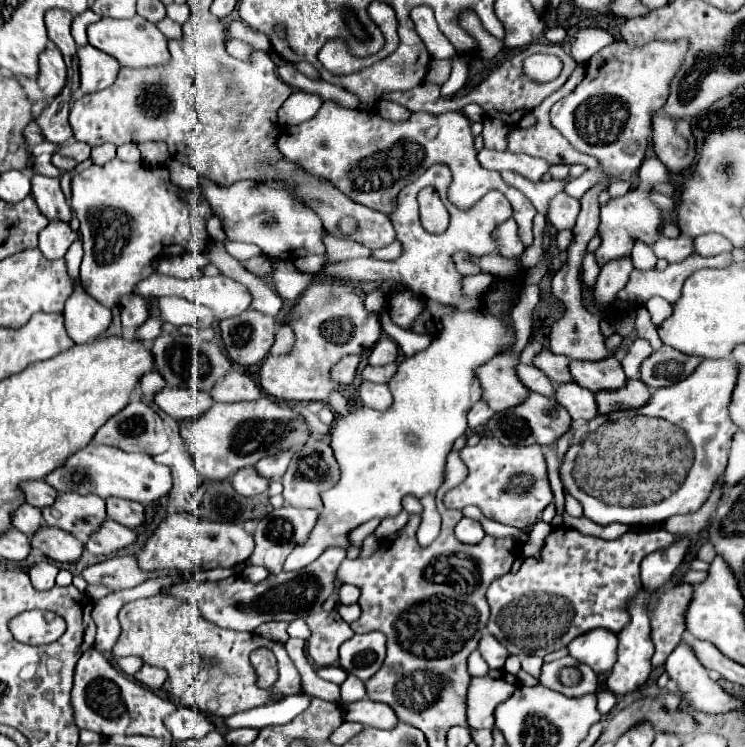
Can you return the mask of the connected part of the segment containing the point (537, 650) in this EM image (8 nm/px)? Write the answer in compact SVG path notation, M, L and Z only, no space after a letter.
M556 527L546 539L546 547L542 549L542 555L538 559L528 557L522 561L520 569L516 573L506 573L502 577L496 577L488 591L486 599L490 605L490 619L488 619L488 631L504 643L510 655L538 655L546 657L552 651L558 651L566 647L570 641L574 641L578 635L584 635L596 627L602 625L604 629L610 629L618 633L628 623L628 611L626 601L636 595L640 589L640 561L656 551L672 545L678 539L678 535L672 535L664 529L648 529L648 531L628 531L622 537L614 541L604 541L598 537L582 535L580 531L572 527Z

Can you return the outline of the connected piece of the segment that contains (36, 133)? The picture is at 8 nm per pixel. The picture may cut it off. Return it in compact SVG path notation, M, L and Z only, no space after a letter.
M34 121L24 129L24 139L26 139L26 145L36 145L36 143L42 141L40 129L38 129L38 125Z

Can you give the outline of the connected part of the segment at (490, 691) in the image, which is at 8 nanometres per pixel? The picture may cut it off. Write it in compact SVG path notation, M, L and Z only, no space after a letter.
M498 673L498 677L474 677L468 687L468 725L472 729L494 727L494 707L516 691L516 677Z

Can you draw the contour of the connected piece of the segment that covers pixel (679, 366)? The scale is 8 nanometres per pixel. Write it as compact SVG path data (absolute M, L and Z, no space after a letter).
M662 345L640 365L640 381L648 389L674 385L680 379L688 377L700 365L700 361L700 357L684 355L668 345Z

